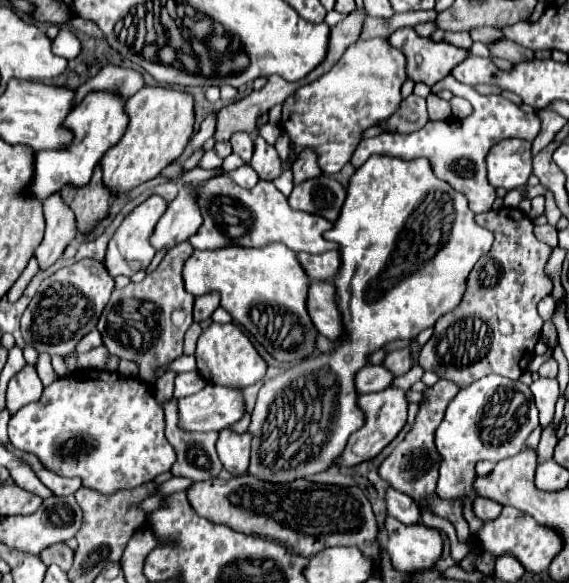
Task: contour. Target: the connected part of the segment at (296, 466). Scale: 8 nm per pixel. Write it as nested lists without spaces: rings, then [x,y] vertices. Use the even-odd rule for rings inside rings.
[[[372,155],[354,171],[340,217],[336,219],[334,229],[324,233],[324,239],[342,245],[342,267],[334,285],[344,315],[346,337],[334,353],[304,359],[262,385],[252,411],[252,423],[248,427],[254,435],[248,471],[250,475],[272,483],[292,481],[332,467],[332,461],[344,449],[350,433],[364,423],[362,413],[356,407],[358,395],[352,387],[352,379],[356,371],[366,365],[366,355],[394,339],[412,339],[422,329],[432,327],[440,315],[452,311],[464,295],[468,271],[490,251],[494,241],[492,233],[474,221],[474,213],[470,211],[464,195],[432,173],[428,159],[418,157],[404,161],[390,155]]]

